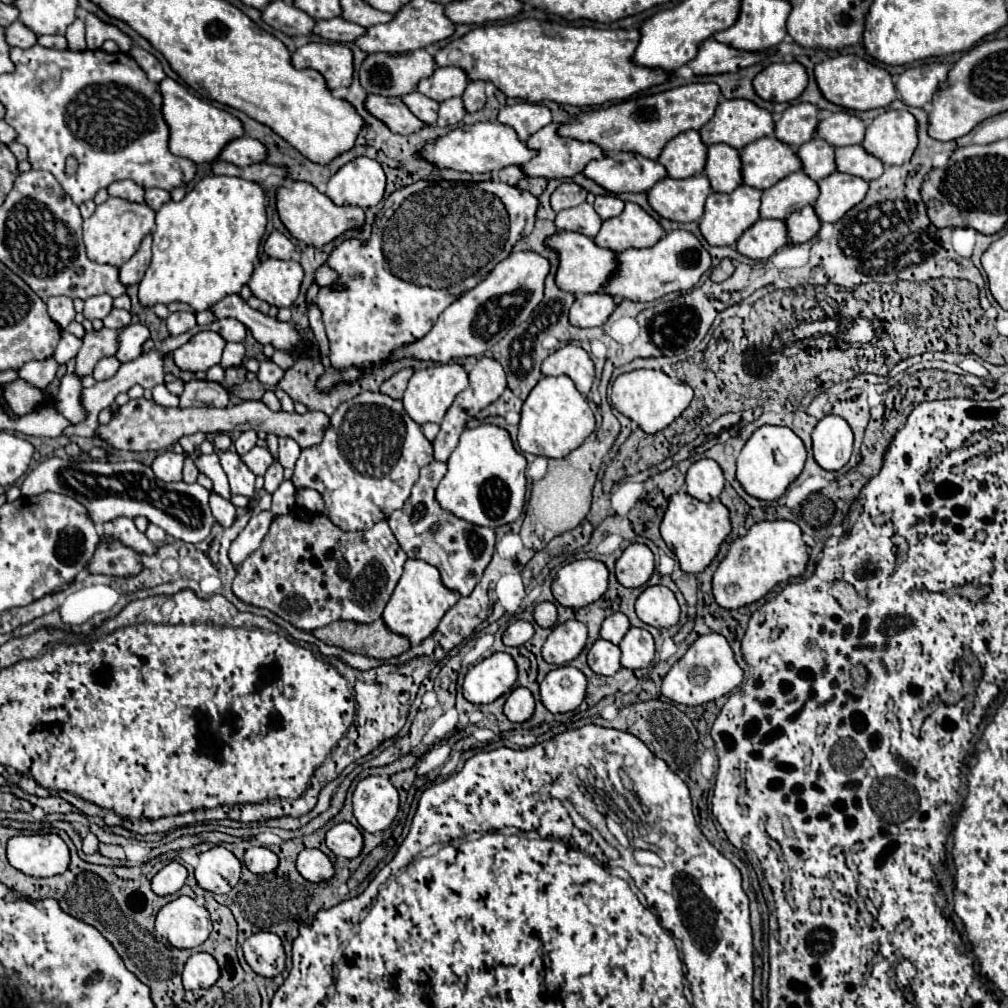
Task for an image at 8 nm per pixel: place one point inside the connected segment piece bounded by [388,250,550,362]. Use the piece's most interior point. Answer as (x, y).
(508, 295)

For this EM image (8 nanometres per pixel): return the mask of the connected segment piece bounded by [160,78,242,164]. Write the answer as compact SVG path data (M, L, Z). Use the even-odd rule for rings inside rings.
M164 78L160 82L160 90L164 96L162 112L164 112L164 118L170 126L170 152L174 156L190 158L196 164L212 162L220 156L220 152L226 148L228 142L242 136L242 122L238 122L236 116L232 116L226 110L220 110L214 104L190 94L188 88L178 84L176 80Z

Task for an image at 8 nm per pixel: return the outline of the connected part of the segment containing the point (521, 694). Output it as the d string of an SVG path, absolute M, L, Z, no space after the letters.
M516 688L510 692L506 704L504 704L504 714L510 722L524 722L532 716L534 712L534 698L528 688Z

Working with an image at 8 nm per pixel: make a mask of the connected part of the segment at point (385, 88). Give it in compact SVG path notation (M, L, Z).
M414 50L410 54L384 54L376 52L370 54L360 68L360 84L368 94L380 94L380 96L406 96L416 90L418 82L422 78L430 78L434 74L436 62L426 50Z

